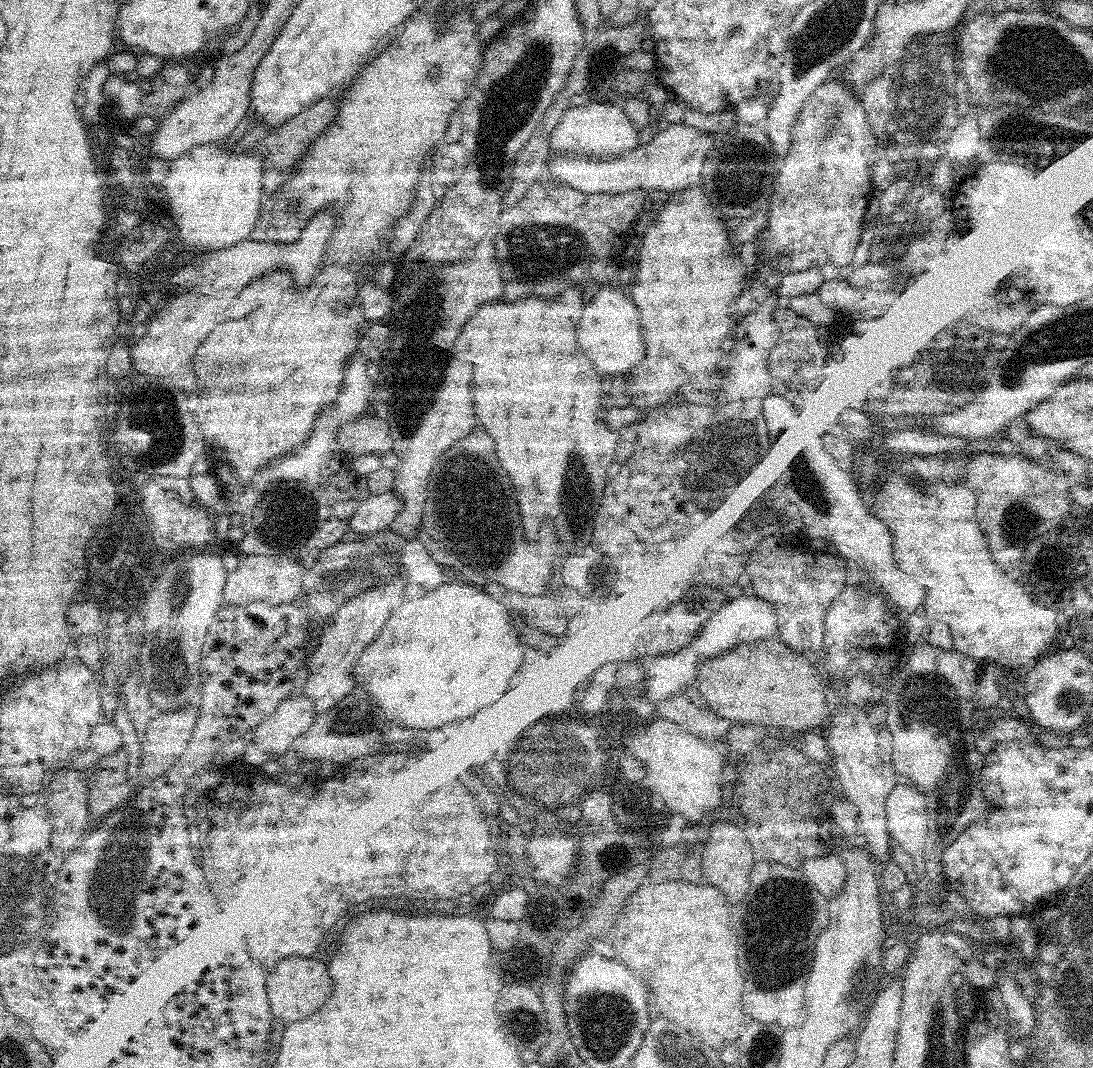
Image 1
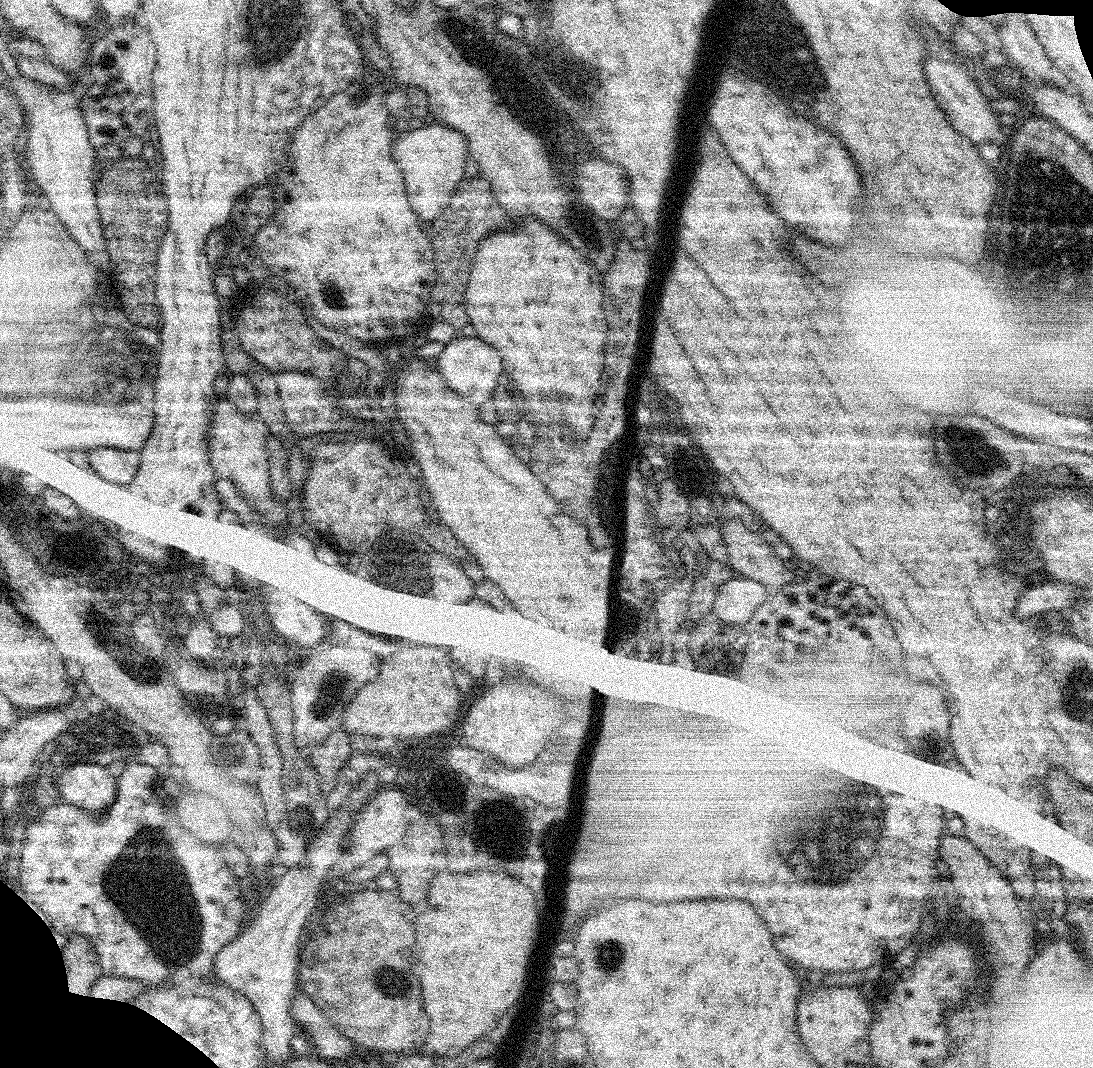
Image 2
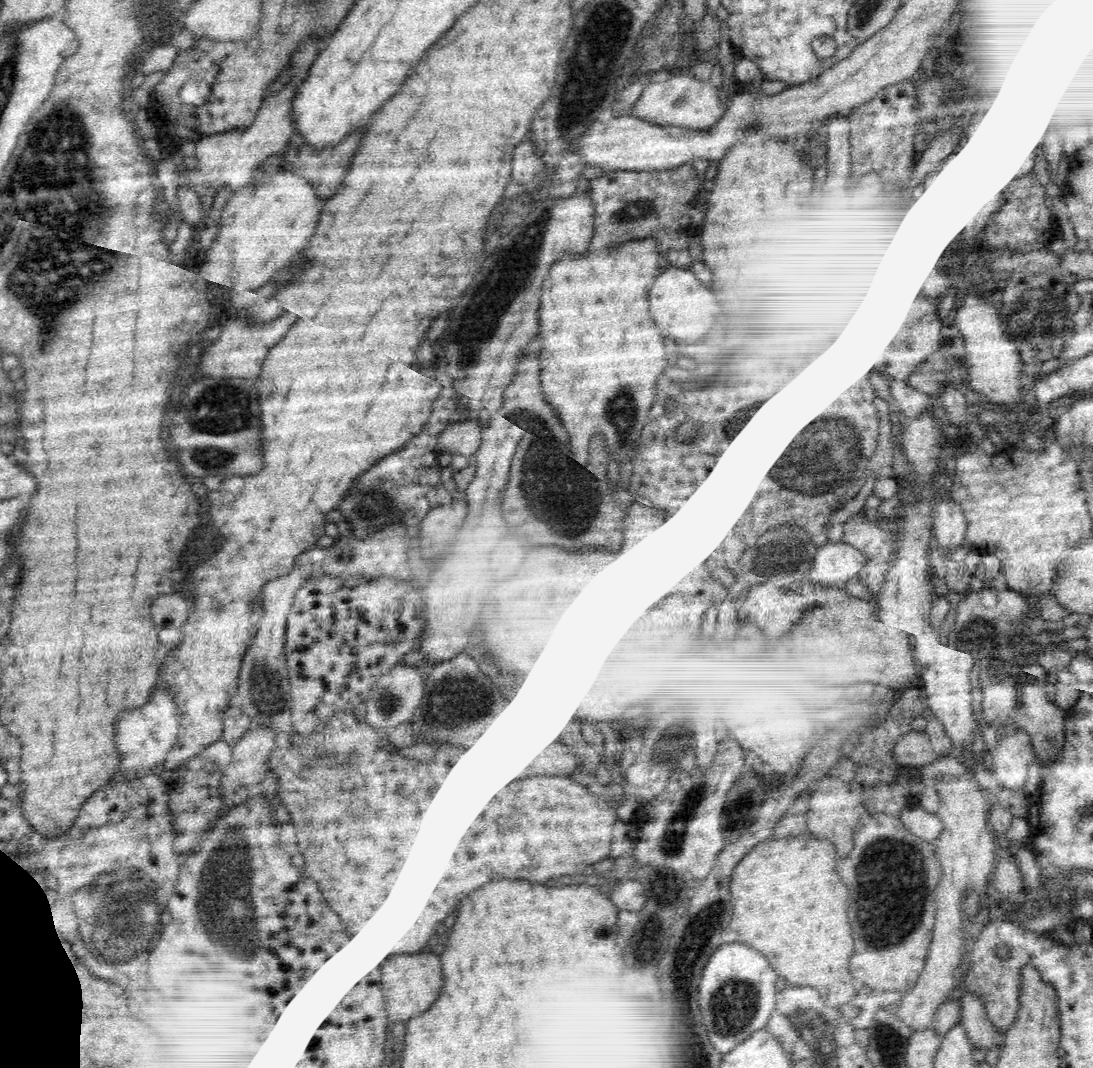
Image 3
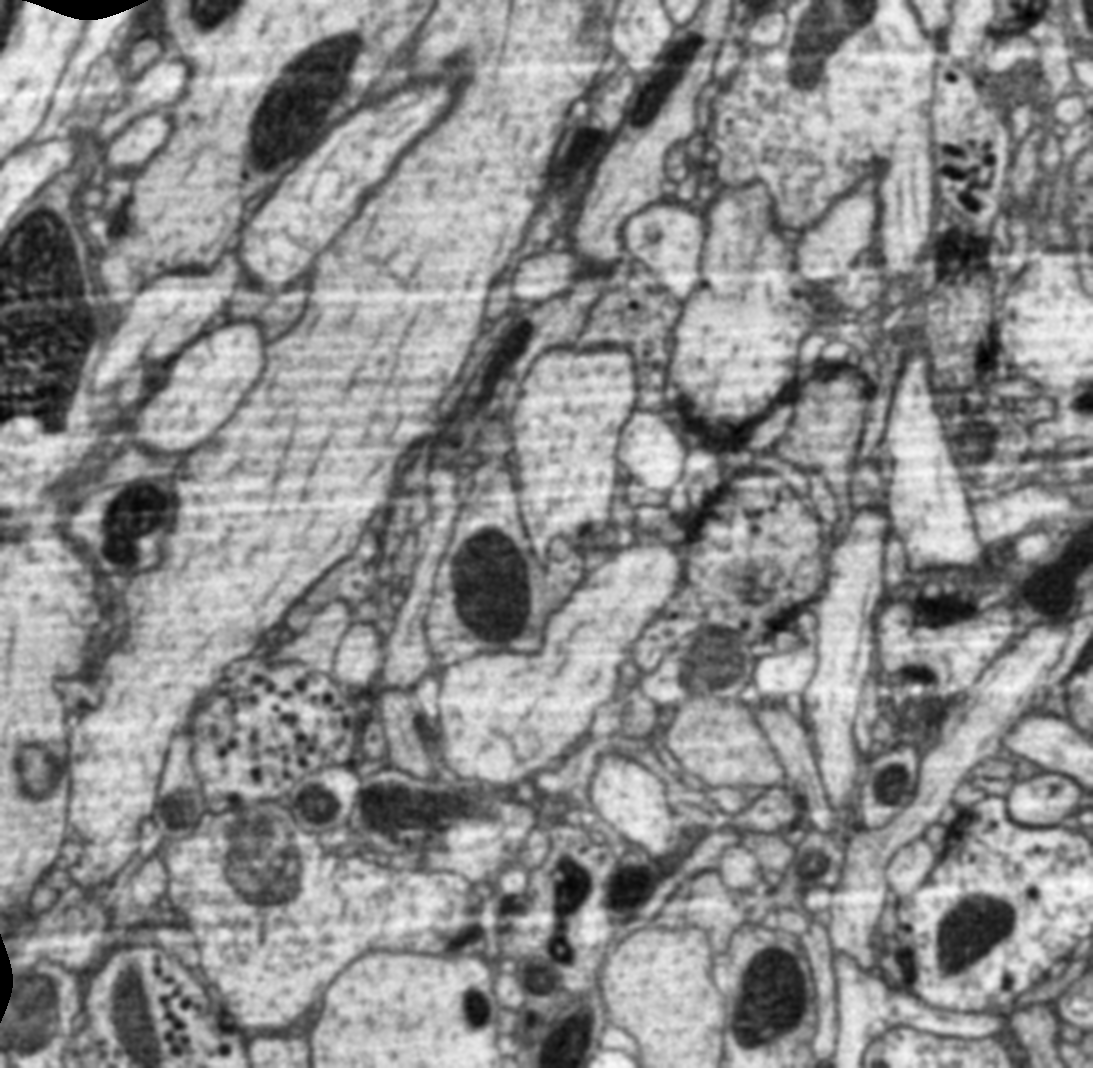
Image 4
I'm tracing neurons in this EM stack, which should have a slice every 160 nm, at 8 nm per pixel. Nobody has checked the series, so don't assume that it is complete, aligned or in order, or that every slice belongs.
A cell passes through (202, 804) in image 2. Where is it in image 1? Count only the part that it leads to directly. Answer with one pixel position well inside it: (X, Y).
(907, 811)

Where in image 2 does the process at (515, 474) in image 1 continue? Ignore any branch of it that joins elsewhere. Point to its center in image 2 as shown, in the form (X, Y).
(529, 298)

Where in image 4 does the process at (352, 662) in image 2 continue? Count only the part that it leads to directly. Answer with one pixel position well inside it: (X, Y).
(793, 742)

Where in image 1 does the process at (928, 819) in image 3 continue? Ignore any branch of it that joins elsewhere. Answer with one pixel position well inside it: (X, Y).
(829, 874)

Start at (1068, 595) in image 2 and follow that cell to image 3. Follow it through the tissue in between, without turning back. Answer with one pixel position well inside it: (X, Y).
(169, 611)

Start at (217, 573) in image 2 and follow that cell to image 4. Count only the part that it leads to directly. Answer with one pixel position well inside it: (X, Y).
(896, 563)

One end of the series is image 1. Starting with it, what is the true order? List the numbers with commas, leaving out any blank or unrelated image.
1, 3, 4, 2

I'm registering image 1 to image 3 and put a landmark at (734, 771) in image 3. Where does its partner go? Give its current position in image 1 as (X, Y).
(621, 790)

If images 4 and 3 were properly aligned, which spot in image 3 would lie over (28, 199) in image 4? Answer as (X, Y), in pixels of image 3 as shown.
(46, 84)

